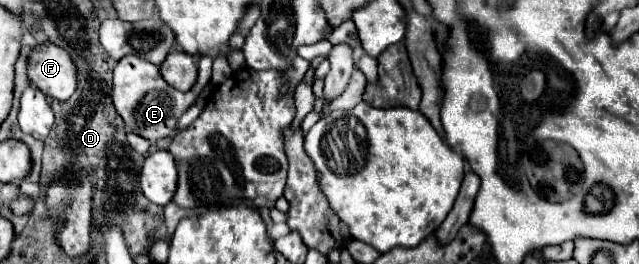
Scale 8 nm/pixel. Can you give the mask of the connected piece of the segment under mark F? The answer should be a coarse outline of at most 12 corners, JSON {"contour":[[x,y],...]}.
{"contour":[[43,43],[29,55],[29,79],[67,101],[77,65],[65,49]]}

